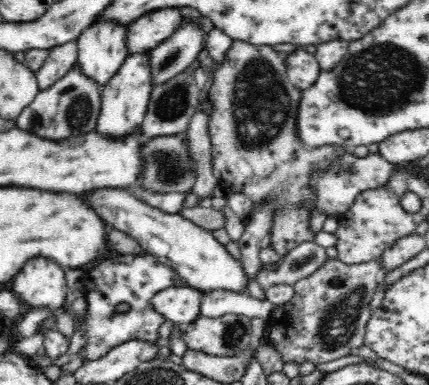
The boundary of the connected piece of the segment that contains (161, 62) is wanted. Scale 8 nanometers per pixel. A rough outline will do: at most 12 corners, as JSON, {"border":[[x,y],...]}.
{"border":[[182,19],[147,53],[152,88],[197,62],[206,49],[198,21]]}

